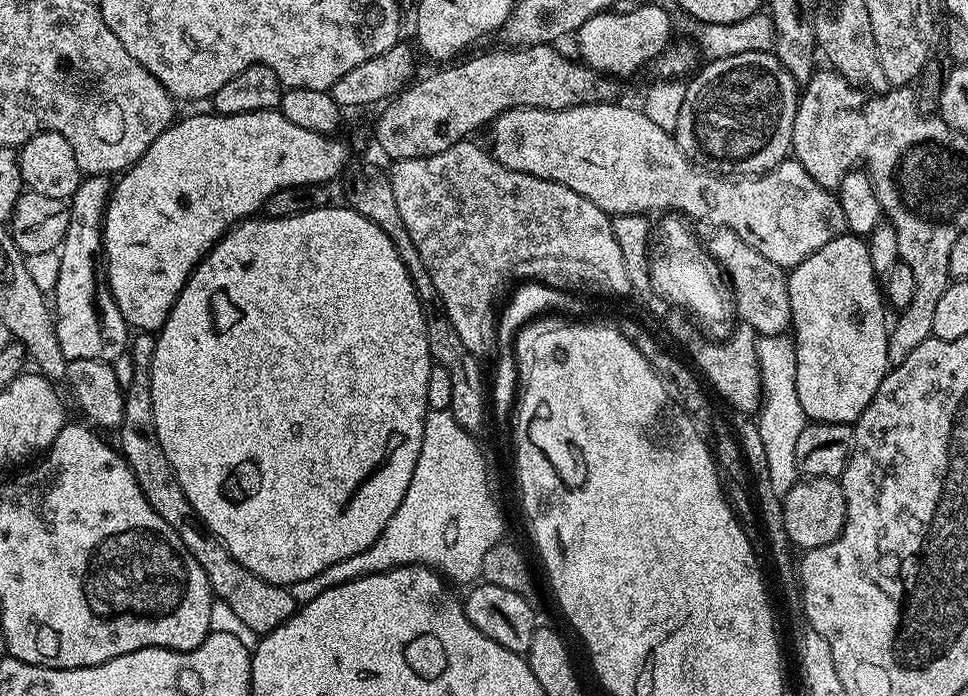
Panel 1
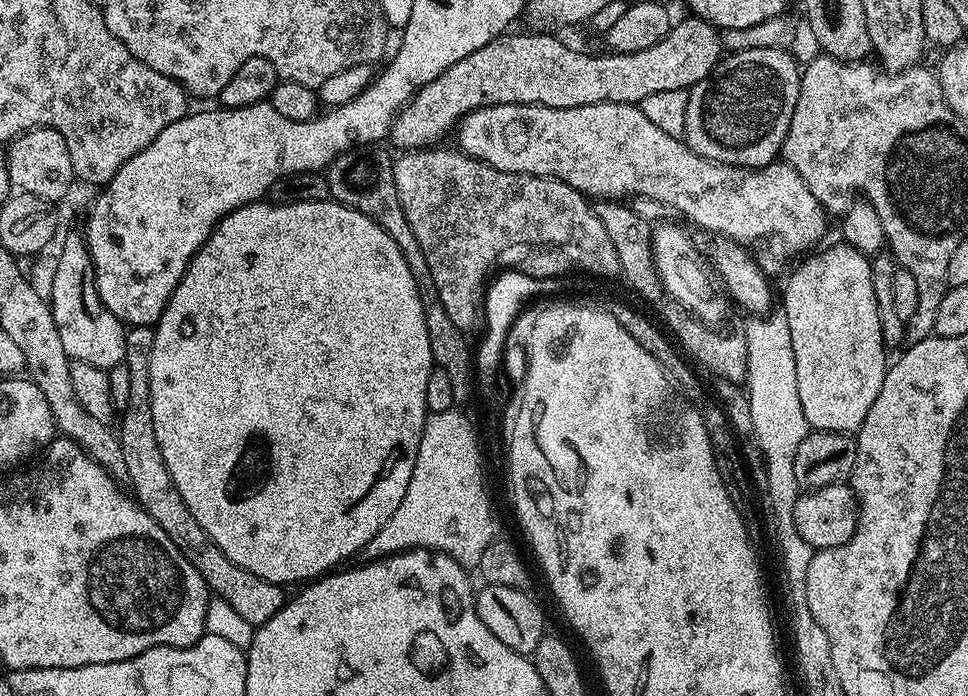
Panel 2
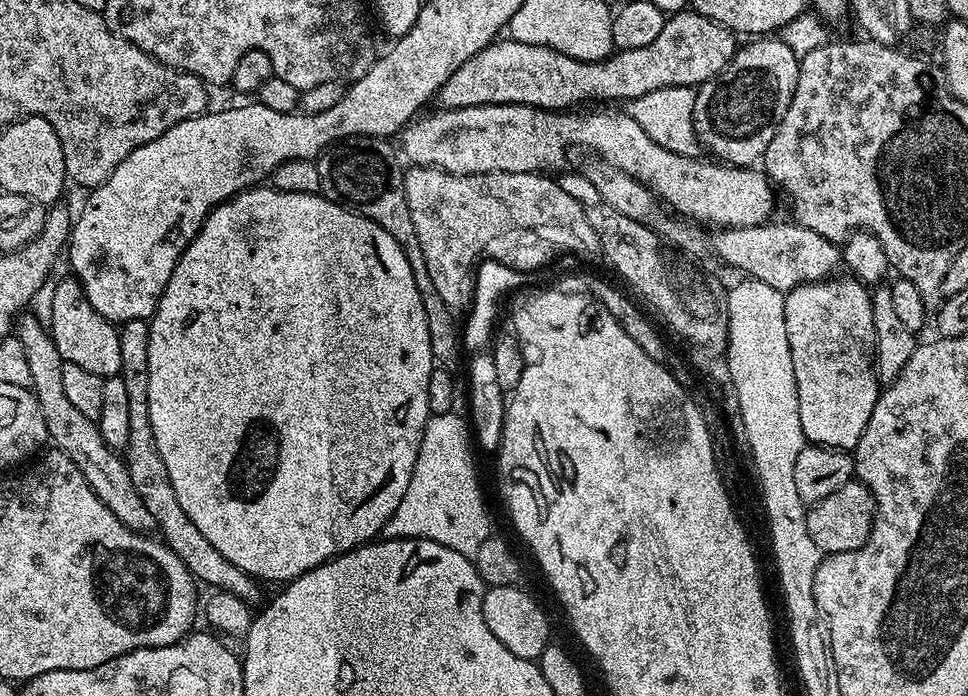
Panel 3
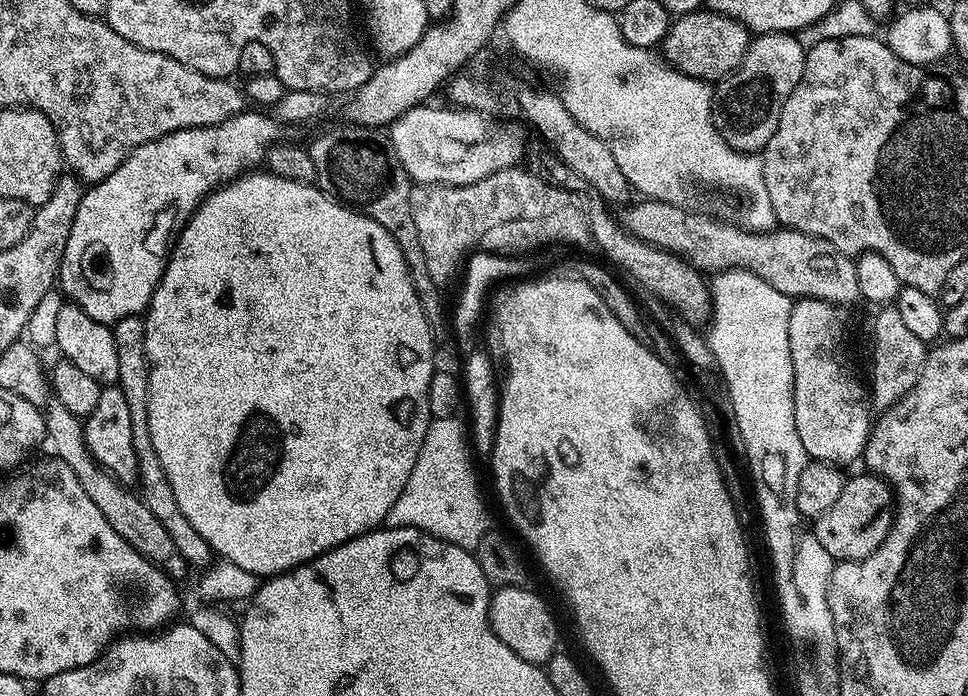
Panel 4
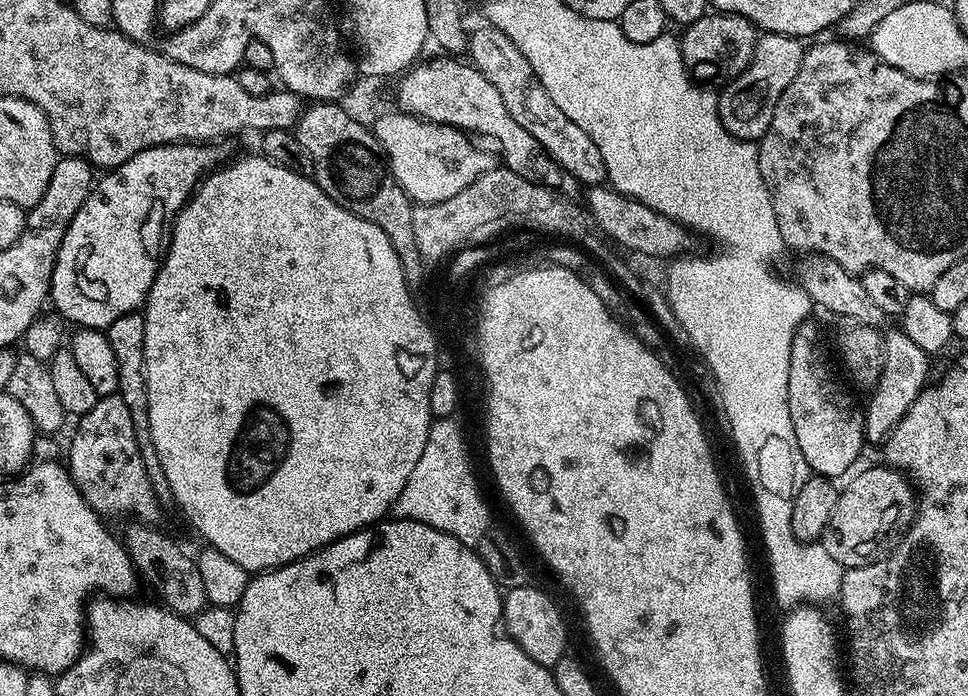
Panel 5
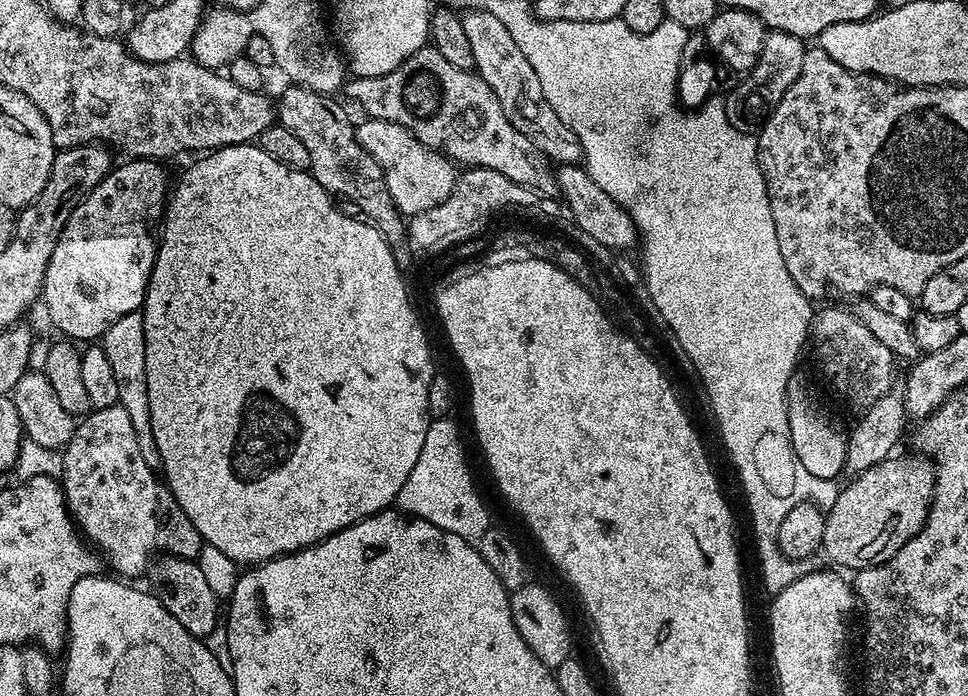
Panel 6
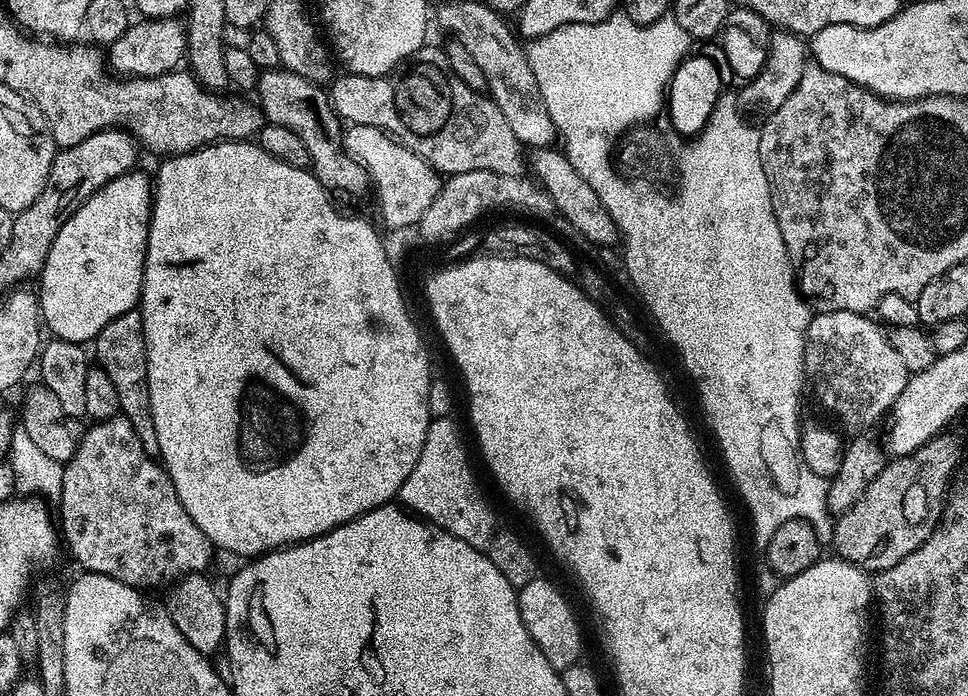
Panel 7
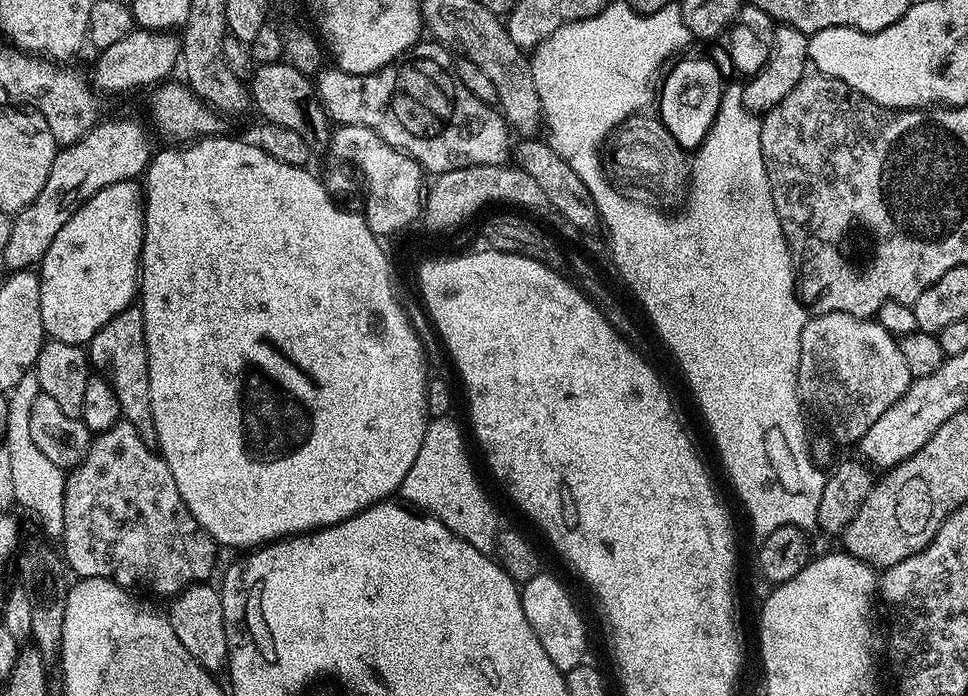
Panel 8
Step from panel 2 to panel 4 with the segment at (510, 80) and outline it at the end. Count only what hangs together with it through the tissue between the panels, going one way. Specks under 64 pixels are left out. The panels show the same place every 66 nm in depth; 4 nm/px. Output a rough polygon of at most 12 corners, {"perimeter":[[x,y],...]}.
{"perimeter":[[720,12],[677,16],[662,56],[682,74],[719,82],[750,43]]}

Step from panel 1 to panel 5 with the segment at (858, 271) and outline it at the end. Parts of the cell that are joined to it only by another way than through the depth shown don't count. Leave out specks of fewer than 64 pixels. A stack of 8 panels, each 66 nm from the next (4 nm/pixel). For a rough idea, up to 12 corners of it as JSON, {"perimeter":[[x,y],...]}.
{"perimeter":[[801,324],[790,346],[790,422],[817,476],[866,448],[864,418]]}

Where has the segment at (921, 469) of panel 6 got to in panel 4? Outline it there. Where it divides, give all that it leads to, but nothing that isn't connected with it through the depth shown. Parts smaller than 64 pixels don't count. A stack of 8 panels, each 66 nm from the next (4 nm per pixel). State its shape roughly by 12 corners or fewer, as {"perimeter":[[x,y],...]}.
{"perimeter":[[845,479],[814,531],[833,561],[865,560],[892,528],[888,481]]}

